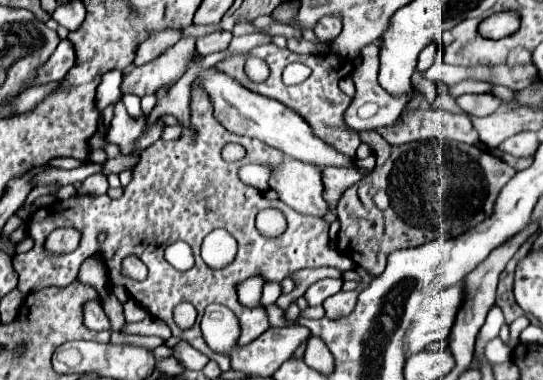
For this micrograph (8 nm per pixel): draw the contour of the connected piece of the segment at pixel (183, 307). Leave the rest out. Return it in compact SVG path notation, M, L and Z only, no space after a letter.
M181 303L174 308L173 318L181 329L190 328L196 321L197 311L190 303Z

